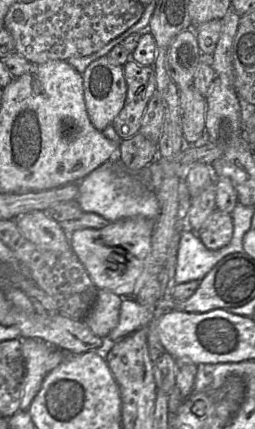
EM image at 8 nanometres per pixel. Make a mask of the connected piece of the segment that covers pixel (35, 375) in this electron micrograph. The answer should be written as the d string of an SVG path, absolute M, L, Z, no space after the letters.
M22 338L25 376L20 408L27 411L45 377L64 359L66 352L36 338Z

